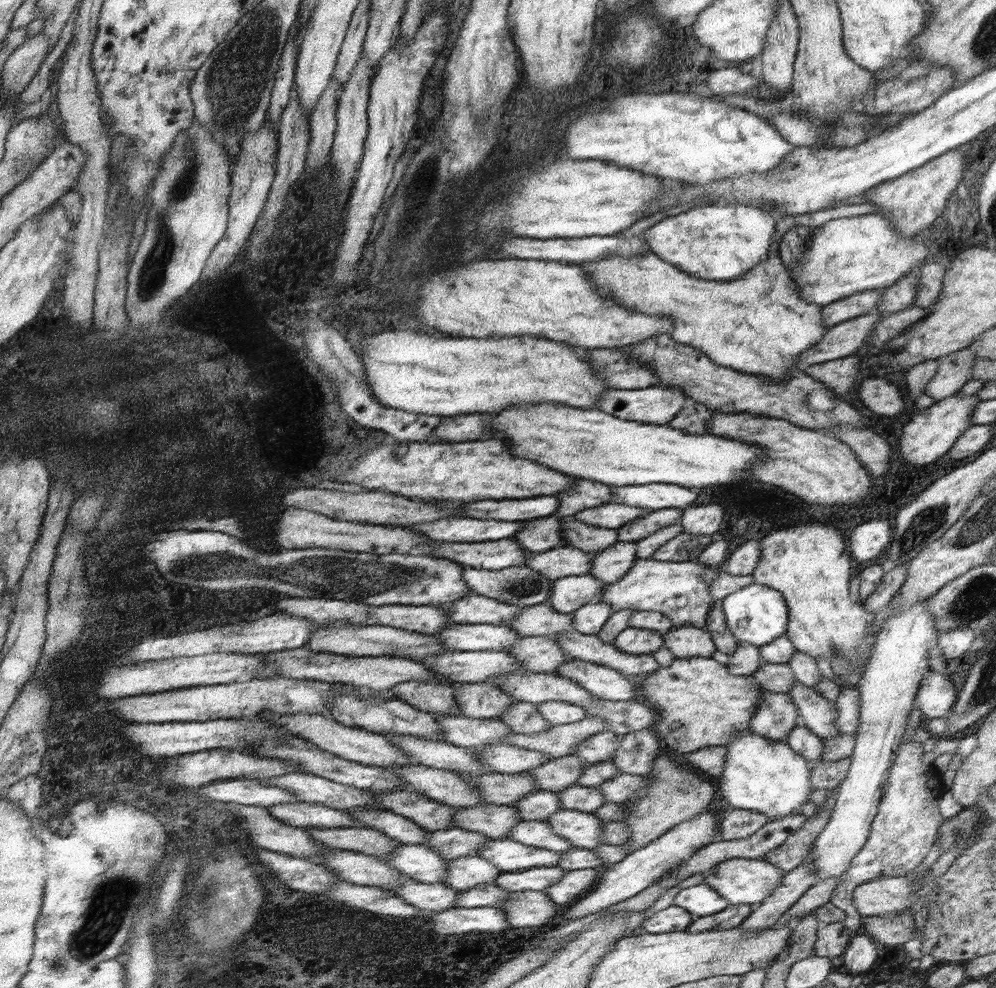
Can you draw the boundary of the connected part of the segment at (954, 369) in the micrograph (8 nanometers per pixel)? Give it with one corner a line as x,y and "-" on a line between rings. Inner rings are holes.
970,349
937,358
936,374
927,382
924,394
940,401
958,393
964,384
971,380
972,364
977,359
980,358
976,358
976,353
972,353

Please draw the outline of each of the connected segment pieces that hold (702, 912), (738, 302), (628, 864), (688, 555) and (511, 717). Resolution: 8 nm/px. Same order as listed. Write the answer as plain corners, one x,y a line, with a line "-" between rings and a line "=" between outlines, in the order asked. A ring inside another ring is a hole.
704,882
682,889
674,898
673,905
685,908
695,917
702,917
722,912
729,905
729,900
722,898
717,890
=
775,249
768,260
754,266
753,270
748,270
743,278
732,281
695,278
652,252
636,256
614,254
606,260
580,266
586,266
586,270
594,274
594,282
602,286
599,292
612,296
612,301
648,315
670,315
674,328
669,334
678,343
701,350
718,365
733,367
744,374
760,374
774,380
786,380
790,370
804,370
796,365
800,354
814,348
824,338
830,326
824,325
822,305
810,303
800,297
799,288
793,278
790,278
789,269
780,258
780,253
781,249
=
710,810
702,811
697,817
678,824
660,838
650,842
648,846
629,852
622,862
612,864
601,877
597,878
594,888
584,899
568,906
568,908
561,909
566,922
582,918
584,915
594,914
618,902
626,901
628,898
641,894
642,890
652,886
658,878
662,878
666,872
670,872
682,860
688,860
697,850
705,848
708,844
718,840
716,824
718,824
717,813
=
678,534
664,546
656,548
652,558
662,562
694,562
702,550
710,546
715,539
716,536
713,535
=
512,702
498,719
512,728
515,734
540,734
552,728
552,723
538,714
538,705
531,702

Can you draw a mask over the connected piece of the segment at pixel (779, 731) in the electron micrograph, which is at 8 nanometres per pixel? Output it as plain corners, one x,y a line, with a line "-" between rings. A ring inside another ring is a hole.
765,689
750,718
750,730
774,742
786,741
788,732
801,724
798,707
788,693
772,693

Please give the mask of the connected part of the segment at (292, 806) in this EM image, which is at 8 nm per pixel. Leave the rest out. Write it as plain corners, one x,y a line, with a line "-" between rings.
286,802
268,806
270,815
288,826
296,828
352,828
360,826
346,811
334,810
321,804
309,802

